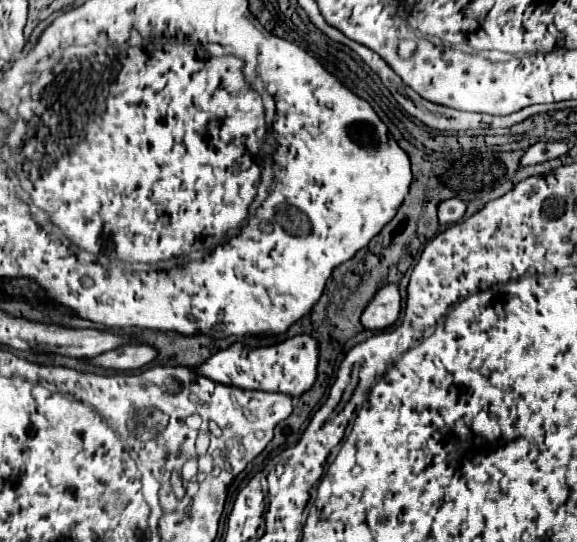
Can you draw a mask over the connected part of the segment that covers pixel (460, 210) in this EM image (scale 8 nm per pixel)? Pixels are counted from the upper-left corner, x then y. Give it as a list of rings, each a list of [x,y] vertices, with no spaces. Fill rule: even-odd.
[[[449,198],[449,200],[443,200],[439,204],[439,222],[441,224],[455,224],[463,218],[465,214],[465,202],[461,202],[459,198]]]

